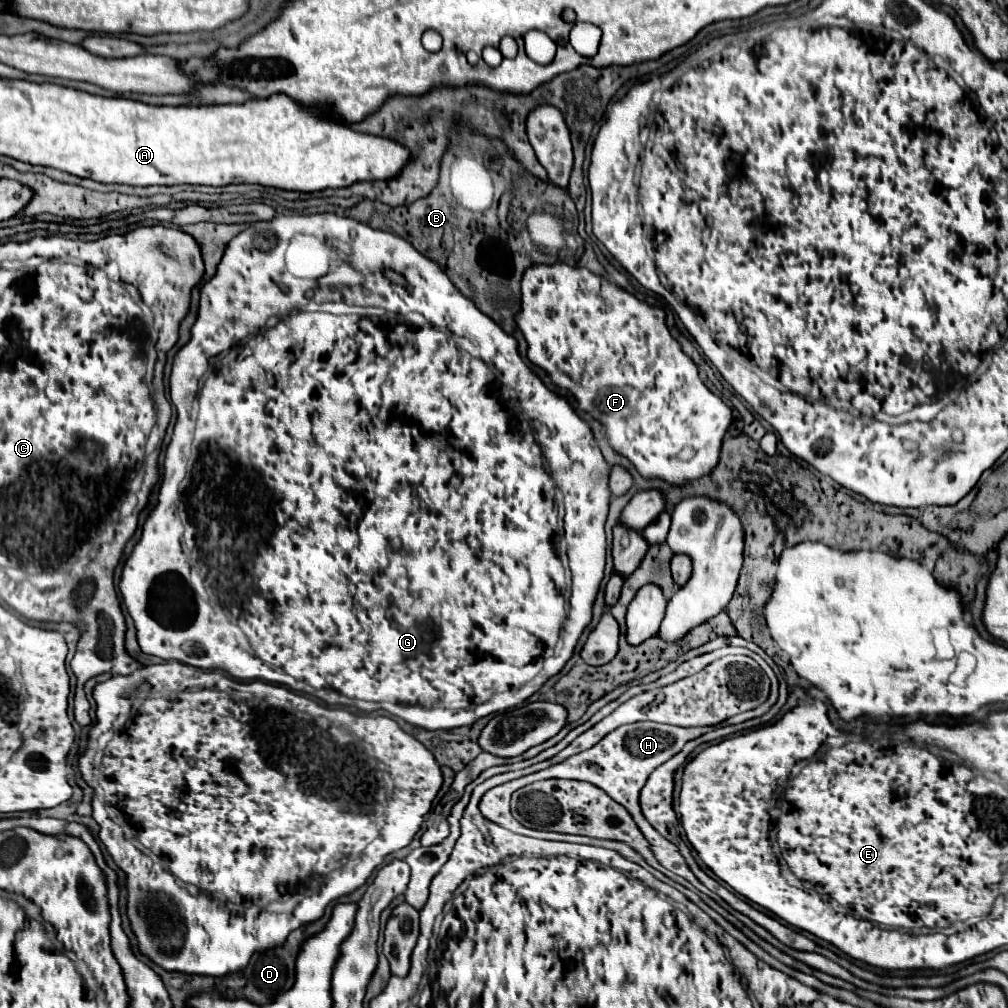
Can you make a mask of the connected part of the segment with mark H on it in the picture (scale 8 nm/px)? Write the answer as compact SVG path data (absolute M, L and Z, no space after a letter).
M661 723L623 725L603 737L597 745L563 761L563 779L577 779L601 787L607 795L639 795L655 767L679 753L683 745L715 727L675 727Z

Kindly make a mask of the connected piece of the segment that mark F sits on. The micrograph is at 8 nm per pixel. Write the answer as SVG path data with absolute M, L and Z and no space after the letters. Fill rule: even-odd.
M563 261L525 269L521 279L521 309L515 315L515 323L527 341L527 359L541 367L553 385L571 391L579 407L605 427L611 449L627 457L641 477L663 479L669 485L685 487L689 481L709 475L715 469L733 415L703 385L697 365L681 349L679 341L671 337L665 319L667 313L661 307L639 301L609 279ZM685 445L695 447L695 457L689 461L671 461Z

